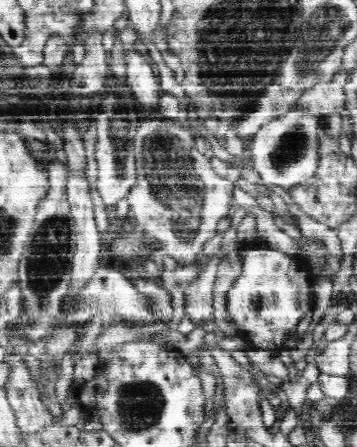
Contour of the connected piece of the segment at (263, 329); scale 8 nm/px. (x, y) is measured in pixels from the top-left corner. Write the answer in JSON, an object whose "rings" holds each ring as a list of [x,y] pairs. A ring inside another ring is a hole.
{"rings":[[[264,243],[254,245],[240,245],[240,274],[234,280],[227,292],[227,309],[232,322],[238,326],[238,335],[254,349],[284,351],[284,342],[289,336],[289,330],[304,318],[306,310],[311,305],[310,295],[306,292],[306,284],[310,282],[309,271],[305,261],[301,258],[286,255],[280,250],[272,249]]]}

